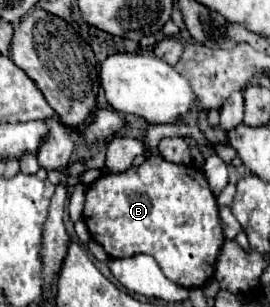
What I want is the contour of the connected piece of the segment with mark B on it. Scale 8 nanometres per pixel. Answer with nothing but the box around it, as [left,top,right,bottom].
[83,156,225,290]

